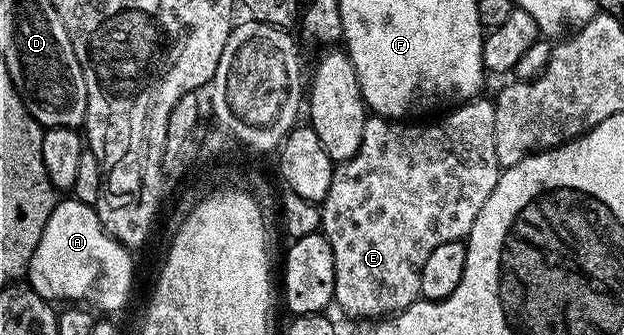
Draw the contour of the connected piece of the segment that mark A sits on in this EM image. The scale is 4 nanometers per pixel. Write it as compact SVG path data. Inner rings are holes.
M73 197L55 202L52 213L44 225L44 233L40 233L40 241L36 241L36 249L30 258L30 264L24 272L30 290L35 291L47 301L54 299L70 299L71 304L93 305L99 312L118 311L130 299L130 286L134 283L134 259L131 248L118 243L104 229L97 210Z

